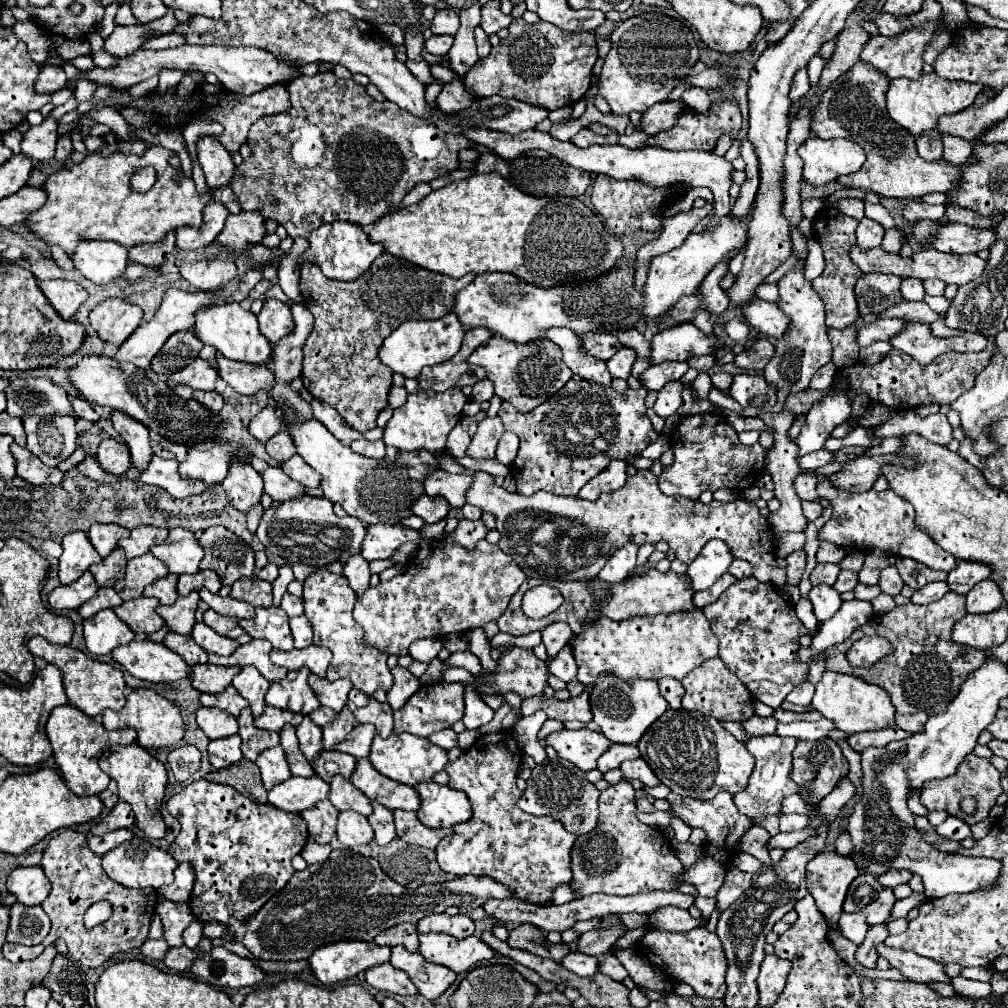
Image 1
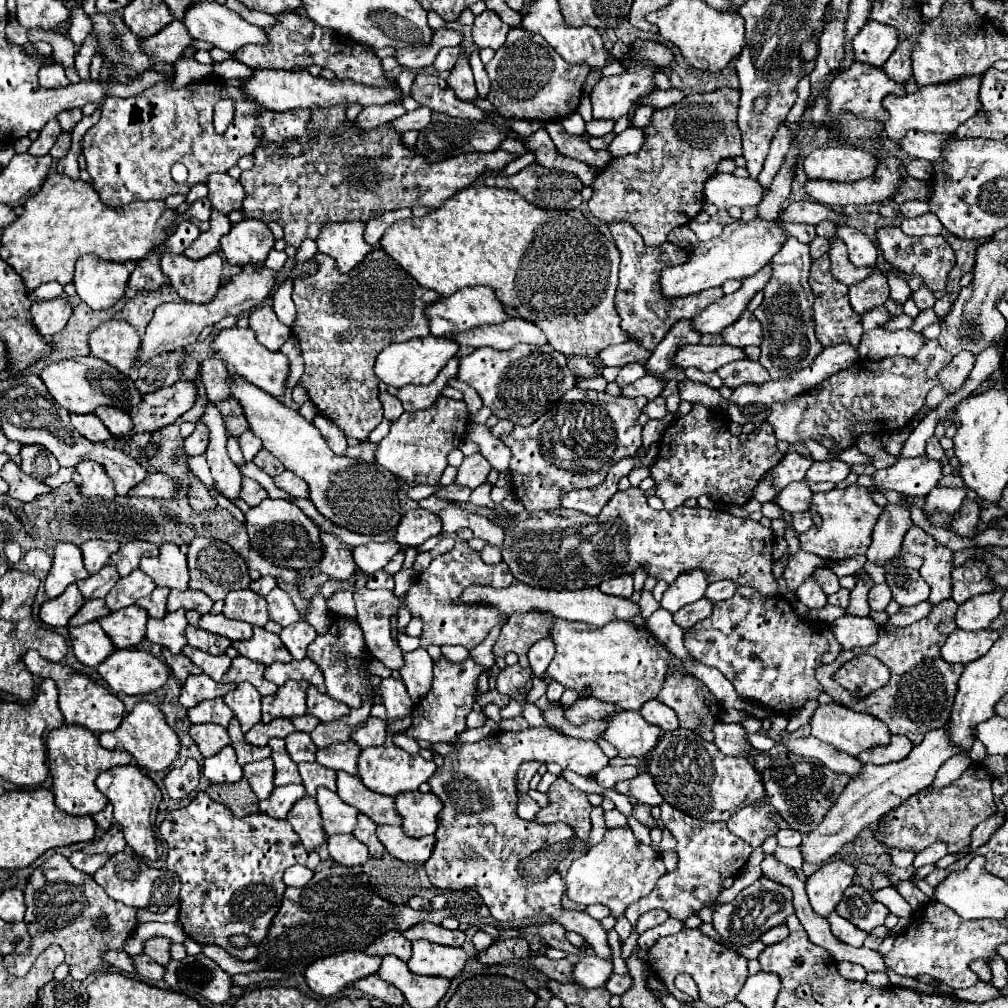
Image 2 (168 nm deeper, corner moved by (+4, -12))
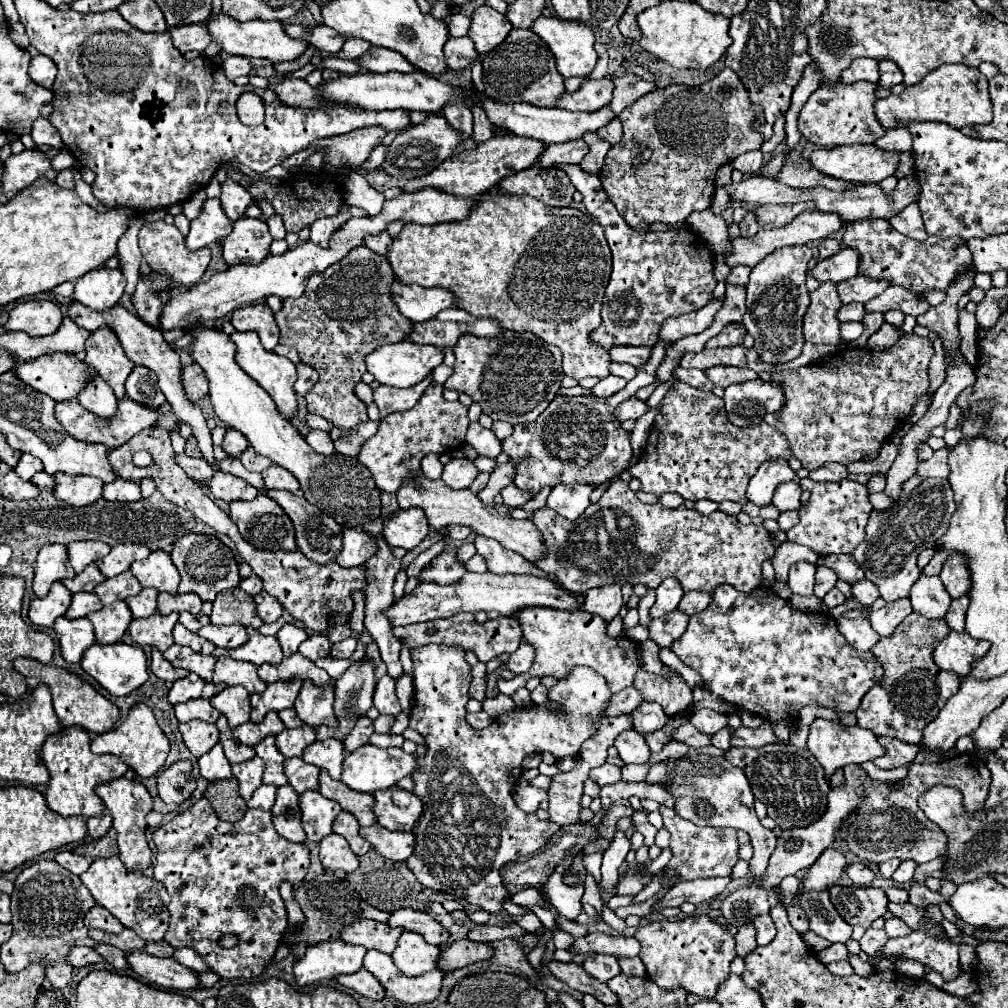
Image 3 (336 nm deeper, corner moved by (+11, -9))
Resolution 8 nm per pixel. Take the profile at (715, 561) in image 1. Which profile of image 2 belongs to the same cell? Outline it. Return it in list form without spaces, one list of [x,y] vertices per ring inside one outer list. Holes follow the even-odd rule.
[[[691,570],[683,572],[675,582],[669,584],[669,588],[663,594],[661,606],[667,608],[669,612],[677,612],[685,604],[691,604],[695,600],[701,600],[707,588],[705,574],[701,570]]]

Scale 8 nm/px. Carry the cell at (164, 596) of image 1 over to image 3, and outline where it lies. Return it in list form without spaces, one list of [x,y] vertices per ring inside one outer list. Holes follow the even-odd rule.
[[[142,589],[138,595],[128,597],[126,603],[134,617],[150,617],[152,613],[156,613],[156,597],[156,589]]]

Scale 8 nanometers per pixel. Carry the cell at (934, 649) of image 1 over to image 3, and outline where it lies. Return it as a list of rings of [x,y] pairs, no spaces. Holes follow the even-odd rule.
[[[912,611],[892,633],[892,637],[882,637],[872,655],[884,667],[884,677],[872,687],[856,709],[858,725],[872,731],[874,735],[896,737],[904,743],[920,743],[920,733],[932,717],[946,705],[948,697],[960,689],[960,677],[956,673],[944,671],[934,665],[932,651],[948,635],[950,627],[944,619],[928,619]]]

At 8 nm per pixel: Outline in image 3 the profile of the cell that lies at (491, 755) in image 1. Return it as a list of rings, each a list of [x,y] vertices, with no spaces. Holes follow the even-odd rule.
[[[422,645],[412,649],[412,663],[416,695],[414,707],[410,711],[410,729],[424,735],[428,753],[424,757],[418,757],[420,765],[412,775],[416,783],[414,793],[422,799],[424,811],[414,829],[416,849],[406,863],[424,887],[444,891],[454,897],[464,897],[468,903],[478,905],[488,913],[500,913],[504,901],[512,897],[500,879],[502,865],[518,859],[520,855],[540,851],[550,841],[550,837],[560,831],[560,825],[552,821],[540,821],[536,815],[524,813],[512,797],[514,785],[520,779],[524,757],[532,753],[552,753],[556,759],[568,755],[576,757],[582,743],[594,733],[596,717],[604,713],[612,691],[608,689],[604,677],[600,677],[596,671],[588,667],[576,667],[564,681],[558,681],[548,691],[550,701],[570,701],[570,715],[554,717],[546,713],[544,705],[530,705],[514,709],[483,730],[476,731],[466,723],[464,705],[470,697],[468,691],[472,683],[472,667],[464,659],[464,649],[448,645]]]

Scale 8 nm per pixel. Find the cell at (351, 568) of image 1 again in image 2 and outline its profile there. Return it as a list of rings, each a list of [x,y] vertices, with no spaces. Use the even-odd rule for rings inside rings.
[[[323,532],[323,560],[319,570],[337,580],[347,580],[355,572],[355,562],[351,556],[351,546],[341,542],[333,532]]]

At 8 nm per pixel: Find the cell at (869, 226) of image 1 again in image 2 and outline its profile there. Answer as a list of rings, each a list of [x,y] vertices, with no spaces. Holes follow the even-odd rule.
[[[839,226],[837,236],[847,244],[849,260],[855,266],[871,268],[877,262],[877,248],[863,232],[859,232],[855,228],[849,228],[849,226]]]

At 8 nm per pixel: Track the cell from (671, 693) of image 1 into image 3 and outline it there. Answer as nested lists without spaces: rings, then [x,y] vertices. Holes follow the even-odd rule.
[[[642,701],[630,715],[632,715],[634,729],[636,729],[638,733],[642,733],[642,735],[654,733],[654,731],[662,729],[662,727],[668,723],[666,713],[664,713],[662,707],[656,705],[656,703],[646,703],[646,701]]]

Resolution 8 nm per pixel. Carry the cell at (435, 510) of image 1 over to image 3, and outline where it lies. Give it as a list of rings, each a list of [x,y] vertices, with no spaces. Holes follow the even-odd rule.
[[[400,509],[384,519],[384,539],[390,547],[414,549],[430,531],[422,509]]]

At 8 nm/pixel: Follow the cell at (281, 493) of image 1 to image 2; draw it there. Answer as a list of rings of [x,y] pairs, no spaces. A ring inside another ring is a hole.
[[[243,478],[239,498],[241,498],[243,502],[247,502],[249,506],[257,506],[261,500],[267,498],[267,492],[265,492],[255,480],[251,480],[251,478]]]

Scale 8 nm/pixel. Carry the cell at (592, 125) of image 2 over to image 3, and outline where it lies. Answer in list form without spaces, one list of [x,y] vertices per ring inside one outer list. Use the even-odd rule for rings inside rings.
[[[632,75],[614,77],[614,83],[616,83],[616,89],[614,89],[614,99],[610,103],[610,109],[612,109],[614,117],[618,117],[626,107],[636,103],[640,97],[644,97],[644,95],[648,95],[648,93],[658,89],[650,81],[642,81],[642,79],[632,81]]]

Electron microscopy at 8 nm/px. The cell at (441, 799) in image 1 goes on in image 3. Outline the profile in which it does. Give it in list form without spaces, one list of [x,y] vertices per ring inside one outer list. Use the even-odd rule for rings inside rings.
[[[390,787],[384,791],[376,791],[374,813],[378,823],[390,831],[412,831],[420,813],[422,801],[412,793],[400,787]]]

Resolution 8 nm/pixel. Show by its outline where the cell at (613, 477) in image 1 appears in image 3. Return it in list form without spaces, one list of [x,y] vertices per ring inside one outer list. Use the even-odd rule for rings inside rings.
[[[556,485],[548,495],[548,507],[566,519],[576,519],[590,505],[592,485]]]

